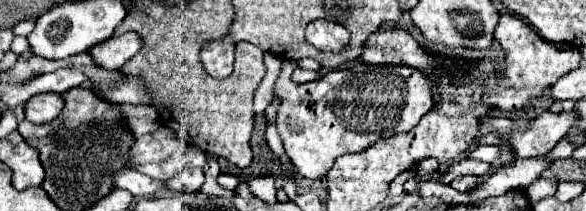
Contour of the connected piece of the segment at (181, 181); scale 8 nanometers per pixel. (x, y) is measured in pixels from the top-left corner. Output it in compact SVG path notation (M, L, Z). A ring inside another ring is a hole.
M184 167L178 175L168 179L166 185L168 185L170 191L174 191L178 195L184 195L184 193L200 191L204 181L206 181L206 173L200 167Z

